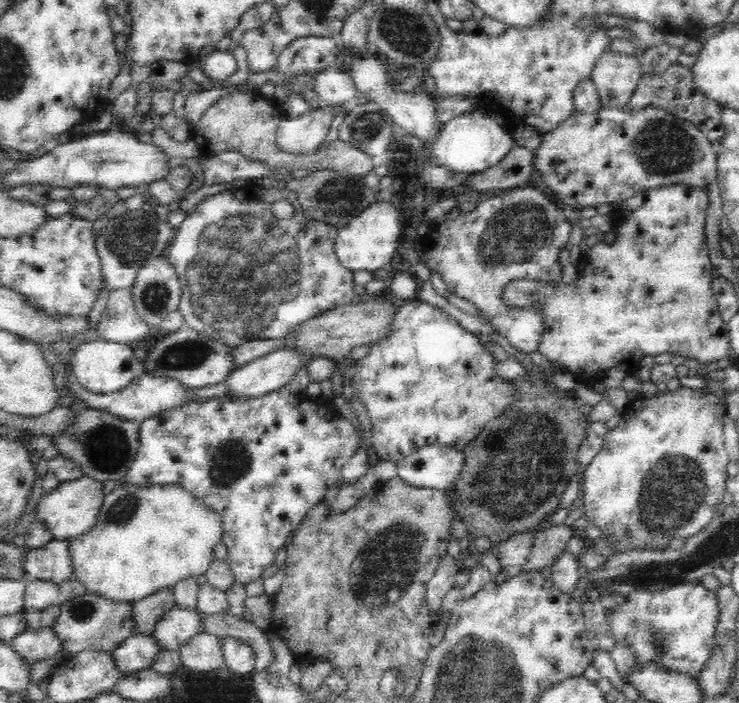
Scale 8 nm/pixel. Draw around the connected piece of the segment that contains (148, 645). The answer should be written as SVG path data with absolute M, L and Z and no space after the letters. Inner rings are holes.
M134 632L108 652L112 668L119 673L134 672L150 662L160 646L146 634Z

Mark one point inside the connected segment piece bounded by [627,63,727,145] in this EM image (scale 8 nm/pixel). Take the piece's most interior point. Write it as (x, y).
(672, 88)

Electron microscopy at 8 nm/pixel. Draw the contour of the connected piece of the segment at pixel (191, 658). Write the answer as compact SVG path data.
M202 630L174 648L179 662L186 668L212 671L221 668L220 638Z

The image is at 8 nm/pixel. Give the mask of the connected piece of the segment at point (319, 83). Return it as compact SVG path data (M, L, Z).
M324 68L315 73L314 88L320 102L345 103L355 95L355 88L346 73L334 68Z

